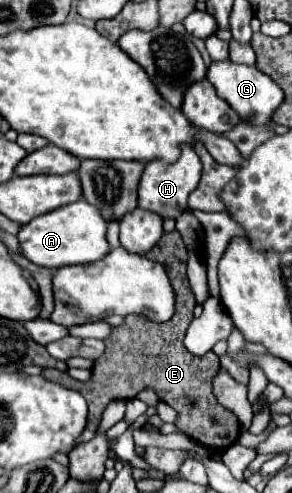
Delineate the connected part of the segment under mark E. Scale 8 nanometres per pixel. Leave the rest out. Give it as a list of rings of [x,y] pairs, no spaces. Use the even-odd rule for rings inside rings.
[[[178,231],[164,233],[162,239],[158,241],[158,245],[146,257],[164,265],[164,269],[170,277],[170,283],[172,283],[172,289],[176,295],[174,319],[170,319],[166,323],[154,323],[154,321],[146,319],[144,315],[128,315],[124,325],[114,327],[112,335],[104,341],[106,355],[102,355],[94,361],[92,379],[86,383],[80,383],[80,381],[72,379],[68,373],[62,373],[56,369],[44,369],[42,375],[54,383],[60,383],[68,389],[78,391],[88,401],[88,407],[90,407],[88,425],[86,425],[84,433],[80,435],[80,443],[90,441],[94,437],[94,431],[98,429],[102,413],[112,399],[132,399],[142,389],[150,387],[164,403],[168,403],[170,407],[174,407],[178,411],[176,427],[182,433],[186,433],[194,441],[202,443],[204,447],[210,447],[212,451],[222,453],[232,443],[236,443],[236,439],[240,435],[240,425],[238,425],[236,415],[230,409],[222,407],[212,393],[212,379],[218,375],[218,369],[220,369],[218,355],[196,357],[196,355],[190,355],[190,351],[186,351],[186,347],[182,343],[184,333],[192,321],[192,311],[194,311],[196,301],[194,301],[194,295],[188,285],[188,277],[186,277],[188,255],[186,255],[186,247],[182,243],[180,233]]]

